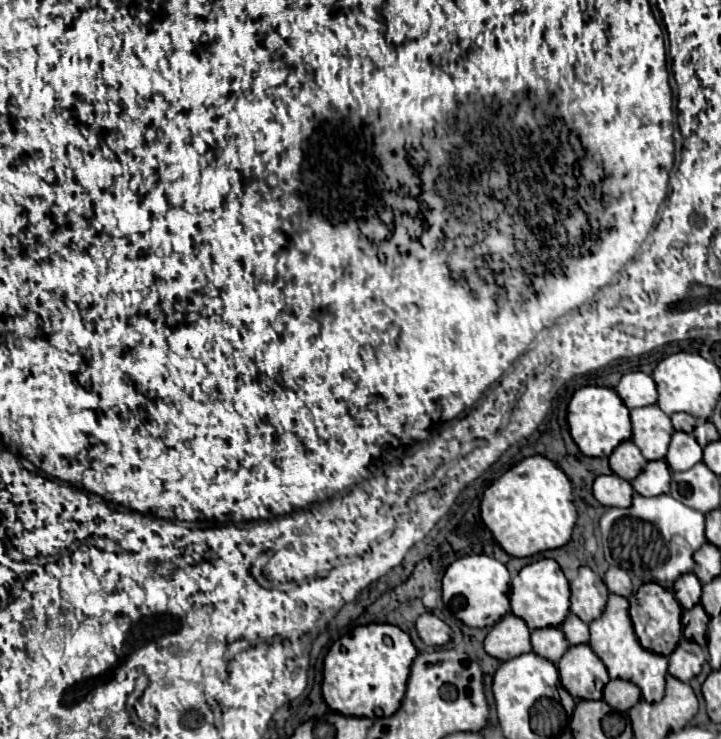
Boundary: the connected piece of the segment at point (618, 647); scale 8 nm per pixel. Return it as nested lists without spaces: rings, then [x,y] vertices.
[[[610,594],[604,614],[590,624],[590,648],[598,654],[598,658],[604,662],[610,678],[622,678],[628,682],[634,682],[642,690],[642,698],[646,702],[658,702],[664,696],[664,684],[666,684],[666,670],[668,670],[668,658],[662,654],[646,652],[632,628],[632,620],[628,614],[628,600],[618,594]]]

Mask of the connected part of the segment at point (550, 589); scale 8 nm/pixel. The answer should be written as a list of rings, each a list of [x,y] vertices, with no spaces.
[[[544,558],[544,560],[524,566],[512,578],[510,586],[512,586],[512,594],[510,594],[512,612],[518,618],[522,618],[530,630],[560,626],[566,620],[566,616],[570,614],[570,586],[556,560]]]

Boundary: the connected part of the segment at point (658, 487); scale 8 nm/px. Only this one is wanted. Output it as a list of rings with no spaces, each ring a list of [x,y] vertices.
[[[664,460],[648,462],[646,468],[632,482],[634,490],[642,496],[660,496],[670,488],[670,468]]]

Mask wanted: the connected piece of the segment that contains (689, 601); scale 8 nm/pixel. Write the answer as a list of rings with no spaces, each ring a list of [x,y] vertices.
[[[692,572],[682,574],[676,580],[676,584],[674,584],[674,594],[676,594],[676,600],[682,604],[682,608],[690,610],[694,604],[700,602],[702,584],[700,584],[700,580]]]

